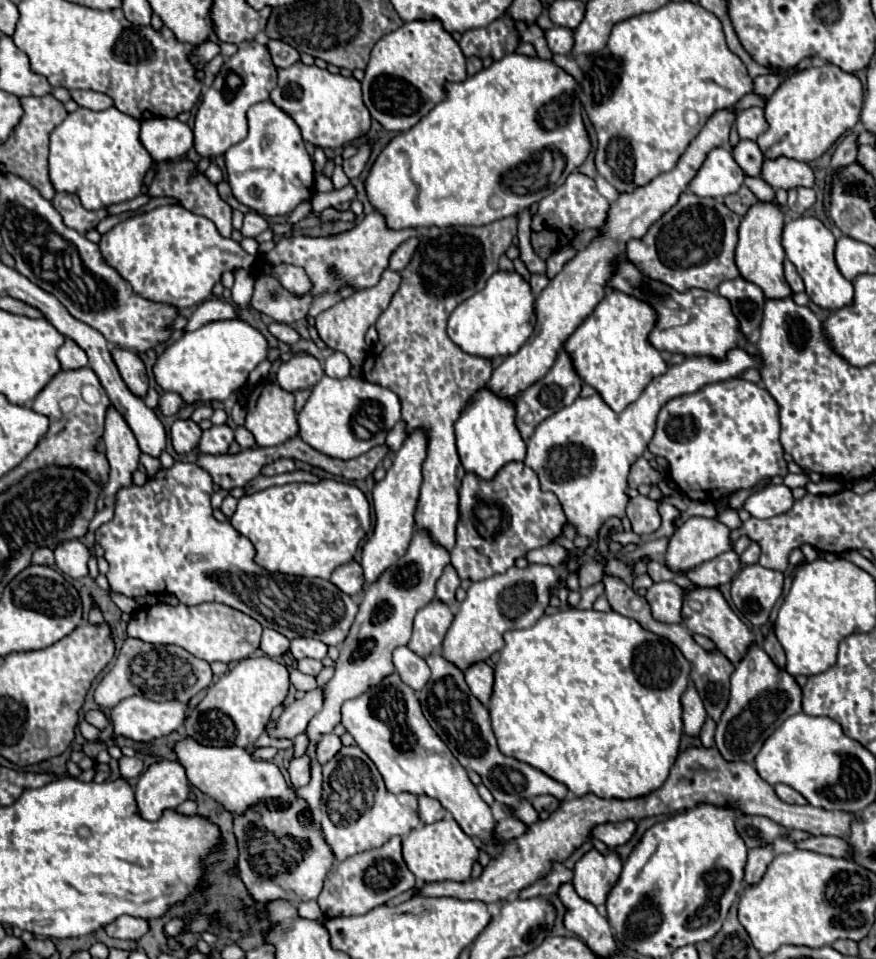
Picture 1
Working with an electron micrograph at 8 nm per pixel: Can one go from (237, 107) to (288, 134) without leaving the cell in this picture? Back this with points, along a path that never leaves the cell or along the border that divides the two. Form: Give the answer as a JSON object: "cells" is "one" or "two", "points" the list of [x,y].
{"cells":"two","points":[[225,155],[234,144],[241,142],[247,136],[248,110],[254,104],[270,99]]}

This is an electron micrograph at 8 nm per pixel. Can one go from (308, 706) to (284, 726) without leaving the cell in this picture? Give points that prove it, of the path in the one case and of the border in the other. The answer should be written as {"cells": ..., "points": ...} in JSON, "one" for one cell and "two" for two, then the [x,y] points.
{"cells":"one","points":[[286,729]]}

